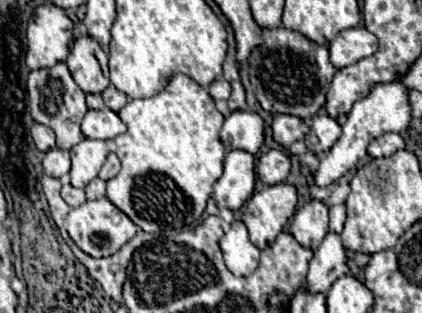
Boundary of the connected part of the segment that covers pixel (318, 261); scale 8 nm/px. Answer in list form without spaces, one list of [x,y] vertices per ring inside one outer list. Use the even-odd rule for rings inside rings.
[[[327,233],[317,247],[307,273],[309,293],[327,293],[333,281],[347,273],[347,255],[337,233]]]

